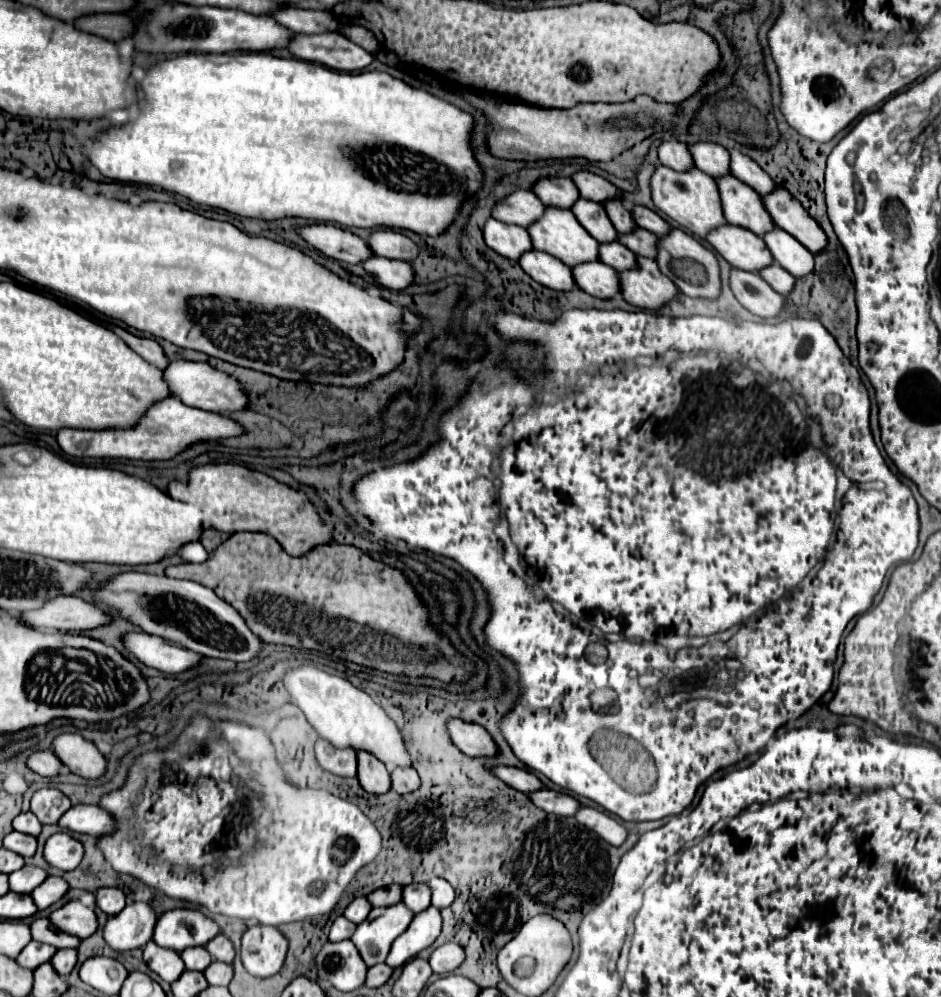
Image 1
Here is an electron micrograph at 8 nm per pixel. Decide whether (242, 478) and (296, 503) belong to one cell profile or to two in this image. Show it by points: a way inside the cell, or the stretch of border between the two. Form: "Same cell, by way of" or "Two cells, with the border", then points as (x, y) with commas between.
Same cell, by way of (267, 502)

